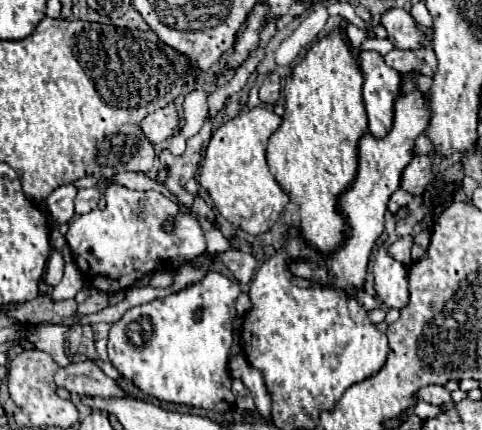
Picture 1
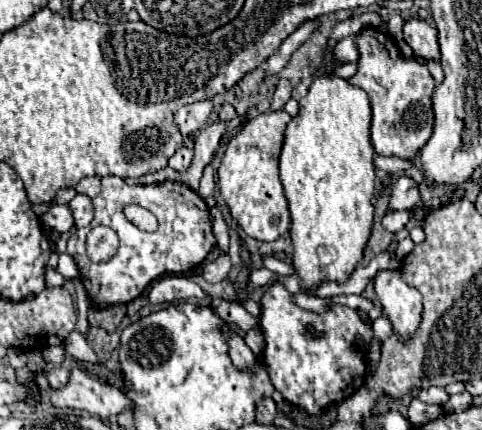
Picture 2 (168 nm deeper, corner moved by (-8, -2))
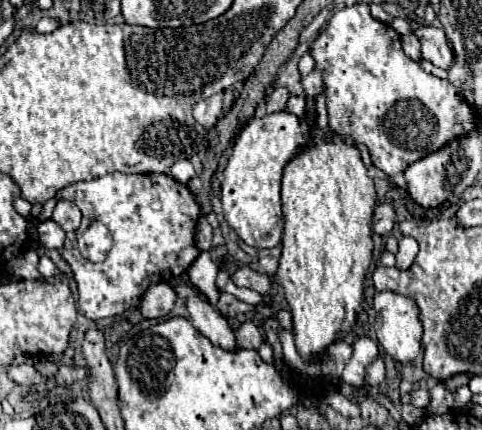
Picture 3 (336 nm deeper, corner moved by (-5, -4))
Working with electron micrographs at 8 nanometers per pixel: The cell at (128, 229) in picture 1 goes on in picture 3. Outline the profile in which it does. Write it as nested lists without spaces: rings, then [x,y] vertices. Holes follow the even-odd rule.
[[[113,172],[103,178],[69,184],[67,188],[61,188],[55,196],[59,200],[69,200],[69,202],[77,204],[77,208],[81,210],[81,225],[75,232],[66,234],[61,256],[71,266],[73,276],[79,286],[79,312],[91,320],[121,316],[131,306],[137,306],[139,298],[151,286],[155,272],[157,272],[157,282],[169,282],[169,280],[177,278],[179,274],[183,274],[191,266],[191,262],[199,256],[199,248],[195,244],[195,226],[197,226],[197,218],[199,218],[199,206],[197,206],[193,194],[189,192],[189,188],[185,184],[173,180],[171,176]],[[93,222],[103,222],[113,236],[113,248],[109,250],[109,254],[103,262],[89,262],[79,252],[77,240]]]

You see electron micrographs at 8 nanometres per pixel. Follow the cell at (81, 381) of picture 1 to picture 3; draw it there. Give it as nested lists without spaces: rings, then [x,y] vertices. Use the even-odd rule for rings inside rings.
[[[21,364],[21,366],[9,366],[7,368],[7,376],[21,386],[31,386],[31,384],[41,384],[45,382],[45,378],[35,370],[35,366],[29,364]]]

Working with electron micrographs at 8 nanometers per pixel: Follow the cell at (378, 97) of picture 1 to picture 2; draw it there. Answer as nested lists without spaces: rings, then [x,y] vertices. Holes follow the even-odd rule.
[[[364,28],[358,36],[358,72],[348,78],[350,84],[368,92],[372,104],[372,146],[380,156],[414,158],[432,134],[432,90],[434,80],[426,66],[406,60],[396,48],[390,34],[382,34],[374,28]]]

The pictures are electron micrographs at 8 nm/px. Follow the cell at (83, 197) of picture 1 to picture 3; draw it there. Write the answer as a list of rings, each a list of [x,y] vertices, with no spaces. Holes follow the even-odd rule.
[[[59,200],[55,210],[53,210],[51,220],[57,222],[65,232],[75,232],[79,228],[79,224],[81,224],[81,212],[73,202]]]

